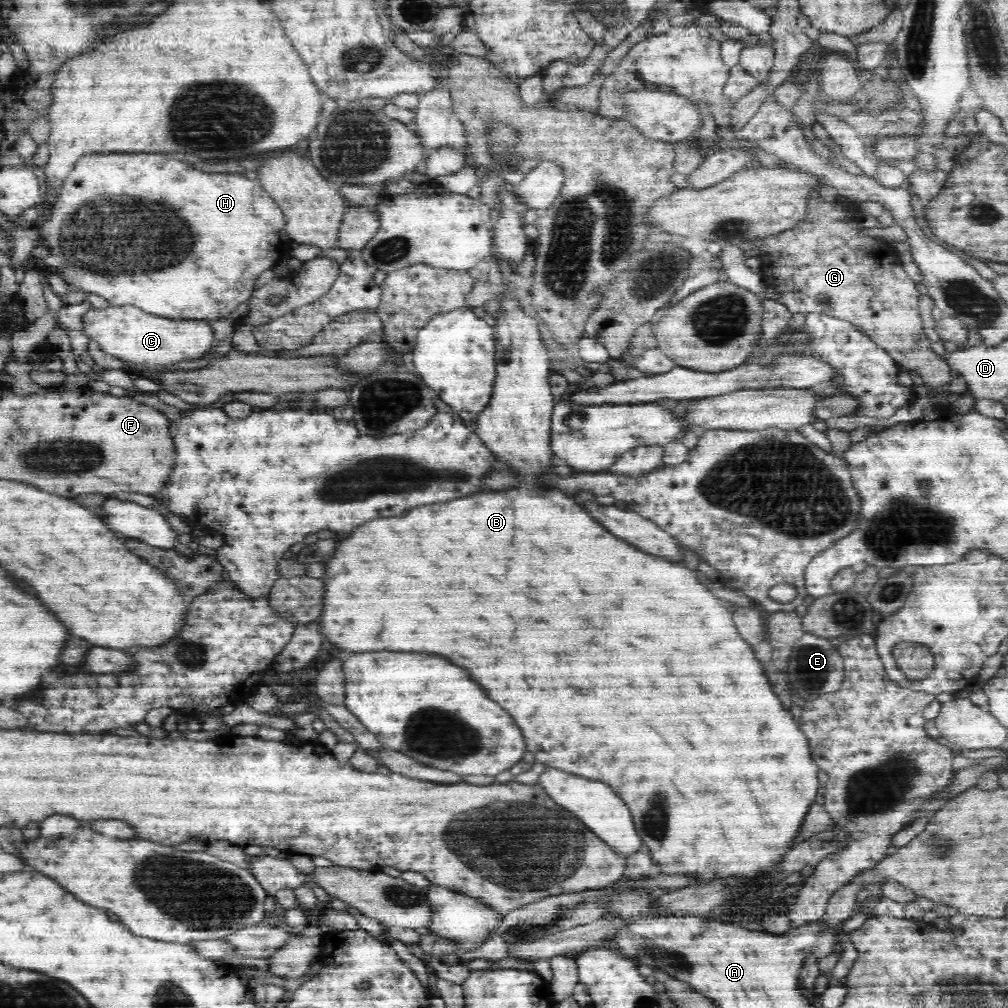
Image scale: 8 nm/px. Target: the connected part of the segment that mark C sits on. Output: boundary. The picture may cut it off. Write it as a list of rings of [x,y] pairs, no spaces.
[[[108,304],[105,308],[88,306],[80,316],[80,331],[94,340],[106,354],[138,365],[173,364],[188,358],[200,358],[211,348],[212,327],[207,319],[170,318],[150,314],[135,304]]]

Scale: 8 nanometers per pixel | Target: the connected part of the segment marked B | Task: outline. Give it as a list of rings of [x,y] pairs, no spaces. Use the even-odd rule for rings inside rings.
[[[532,484],[530,486],[524,486],[524,488],[516,488],[516,490],[506,490],[506,492],[488,492],[488,494],[478,494],[478,496],[466,496],[466,498],[460,498],[460,500],[450,500],[446,504],[430,504],[426,508],[414,508],[402,516],[390,516],[390,518],[374,518],[358,528],[354,528],[344,540],[334,544],[336,550],[330,552],[330,556],[323,561],[324,563],[324,576],[317,579],[317,584],[320,584],[322,589],[322,608],[320,608],[320,616],[318,616],[318,626],[320,626],[320,632],[323,634],[322,642],[330,642],[332,646],[336,648],[342,648],[342,650],[348,650],[348,652],[374,652],[374,650],[398,650],[398,652],[426,652],[426,654],[438,654],[442,658],[446,658],[448,662],[464,668],[470,678],[486,690],[486,694],[490,696],[490,700],[494,700],[496,704],[500,704],[516,723],[516,726],[520,728],[520,732],[524,737],[525,747],[531,752],[536,762],[542,762],[548,767],[560,768],[560,770],[566,770],[566,772],[572,772],[572,774],[580,774],[580,776],[586,776],[586,778],[598,778],[598,780],[606,780],[608,784],[612,784],[612,788],[626,800],[626,804],[630,806],[632,817],[634,818],[634,825],[637,828],[637,833],[643,840],[644,847],[650,852],[650,856],[653,862],[661,862],[663,864],[663,874],[684,874],[684,872],[700,872],[702,878],[697,878],[697,881],[706,880],[710,876],[726,876],[726,874],[754,874],[758,872],[760,868],[764,868],[766,864],[778,860],[786,850],[788,850],[788,842],[794,838],[798,826],[802,824],[802,818],[808,810],[808,806],[814,803],[814,797],[817,795],[818,790],[818,765],[811,756],[806,737],[802,735],[800,729],[798,729],[797,721],[793,719],[793,716],[789,713],[789,710],[782,707],[782,703],[778,701],[776,694],[770,688],[766,676],[762,676],[762,664],[758,664],[758,660],[754,660],[754,652],[750,652],[750,644],[746,644],[736,628],[734,628],[734,622],[730,620],[731,614],[722,606],[720,598],[716,598],[704,584],[698,582],[698,578],[694,574],[694,571],[690,570],[681,563],[676,564],[677,561],[666,560],[666,558],[660,558],[660,556],[652,556],[652,554],[646,554],[630,544],[626,544],[624,540],[618,540],[616,536],[608,534],[600,524],[596,524],[586,512],[582,512],[582,508],[578,508],[574,502],[570,502],[570,498],[566,498],[562,492],[558,490],[552,490],[552,492],[546,492],[542,488],[534,488]],[[466,588],[468,588],[468,594],[472,592],[474,596],[482,596],[482,598],[434,598],[434,596],[466,596]],[[722,780],[732,780],[732,784],[724,784]],[[742,786],[748,786],[752,788],[752,796],[736,796],[738,792],[744,792]]]

